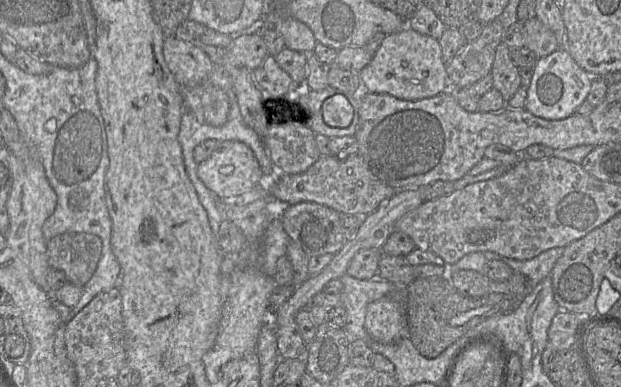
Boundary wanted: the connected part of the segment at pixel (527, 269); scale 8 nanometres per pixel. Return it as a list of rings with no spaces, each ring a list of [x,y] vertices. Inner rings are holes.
[[[555,247],[540,253],[530,260],[516,260],[507,258],[494,252],[484,251],[483,255],[487,260],[502,261],[506,263],[514,273],[521,273],[528,276],[534,283],[539,283],[550,275],[555,263],[562,256],[564,247]]]

